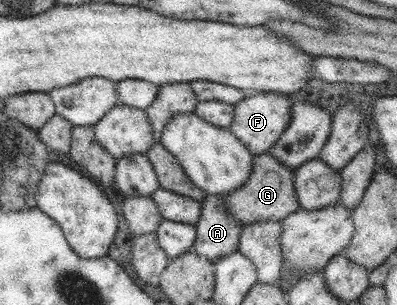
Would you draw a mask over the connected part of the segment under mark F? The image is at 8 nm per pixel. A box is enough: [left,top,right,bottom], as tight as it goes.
[229,92,292,155]

